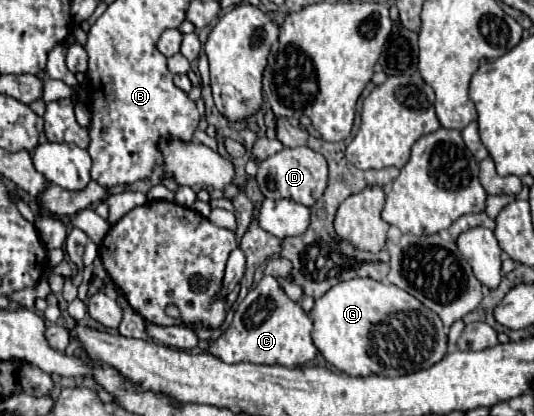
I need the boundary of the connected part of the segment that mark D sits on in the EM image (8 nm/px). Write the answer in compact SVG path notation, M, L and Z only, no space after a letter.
M285 147L261 161L257 171L257 185L267 199L291 199L295 203L303 203L305 207L313 207L327 187L327 161L321 153L309 147Z

